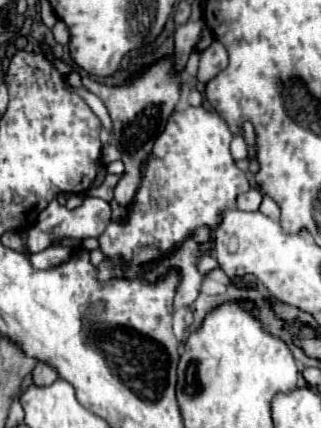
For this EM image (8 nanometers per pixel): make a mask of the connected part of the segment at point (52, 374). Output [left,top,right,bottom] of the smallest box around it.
[33,362,59,386]

